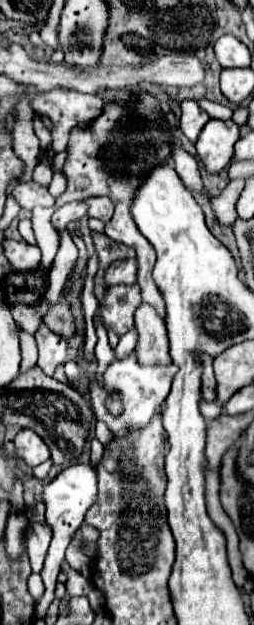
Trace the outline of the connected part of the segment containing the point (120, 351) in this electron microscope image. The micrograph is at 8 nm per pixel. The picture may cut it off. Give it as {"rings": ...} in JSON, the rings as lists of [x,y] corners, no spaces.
{"rings":[[[133,327],[125,337],[121,337],[121,341],[117,345],[117,355],[127,355],[129,351],[133,351],[133,347],[137,345],[137,337],[139,337],[137,327]]]}

